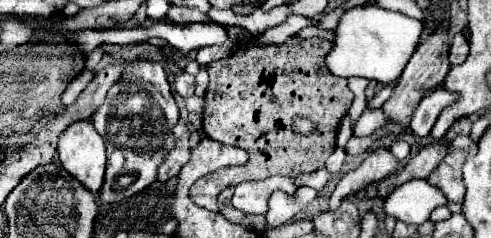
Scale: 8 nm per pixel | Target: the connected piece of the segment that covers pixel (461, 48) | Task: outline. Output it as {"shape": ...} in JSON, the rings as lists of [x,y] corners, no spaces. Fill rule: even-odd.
{"shape":[[[455,34],[453,44],[449,48],[449,62],[451,62],[451,66],[463,62],[463,58],[467,58],[467,54],[469,54],[469,42],[467,42],[467,38],[463,34]]]}

